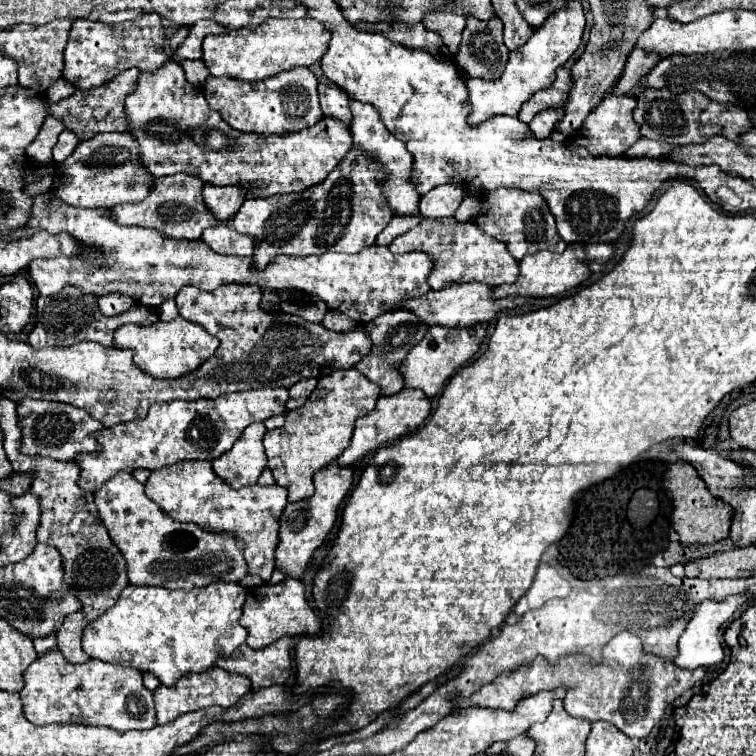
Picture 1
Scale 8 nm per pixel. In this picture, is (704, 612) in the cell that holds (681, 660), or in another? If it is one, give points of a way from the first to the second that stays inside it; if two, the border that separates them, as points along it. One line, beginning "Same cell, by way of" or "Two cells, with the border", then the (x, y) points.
Same cell, by way of (693, 637)

